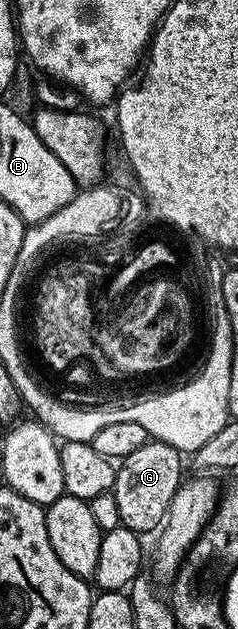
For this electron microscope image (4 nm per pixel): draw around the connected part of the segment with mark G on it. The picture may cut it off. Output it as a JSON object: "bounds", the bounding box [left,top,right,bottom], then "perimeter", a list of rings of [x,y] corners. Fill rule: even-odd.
{"bounds":[112,440,184,534],"perimeter":[[[150,440],[119,463],[112,494],[119,507],[121,527],[139,534],[153,533],[161,527],[171,500],[184,478],[182,460],[183,455],[171,444]]]}

